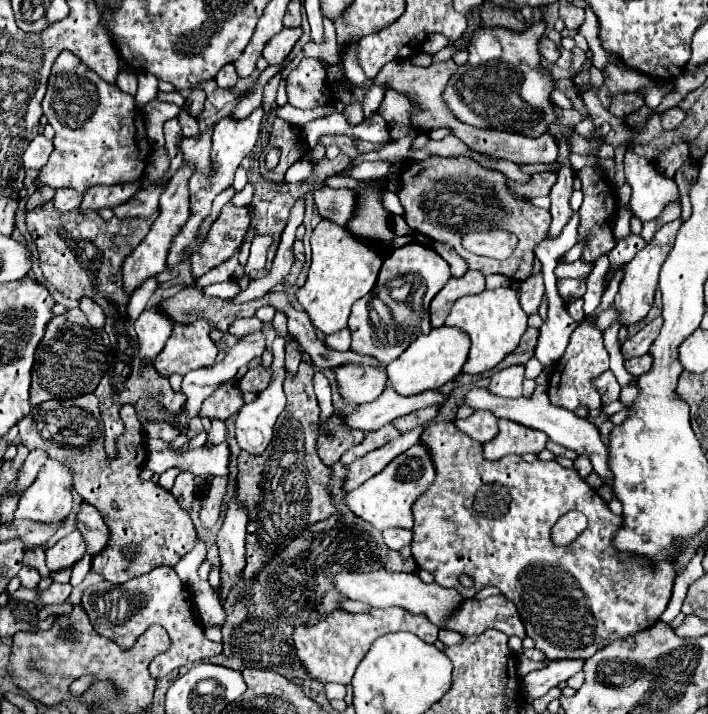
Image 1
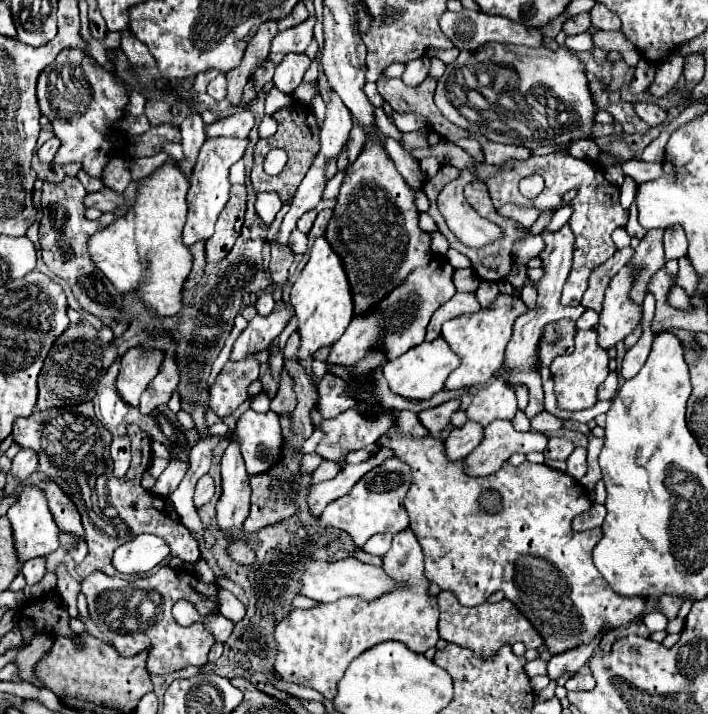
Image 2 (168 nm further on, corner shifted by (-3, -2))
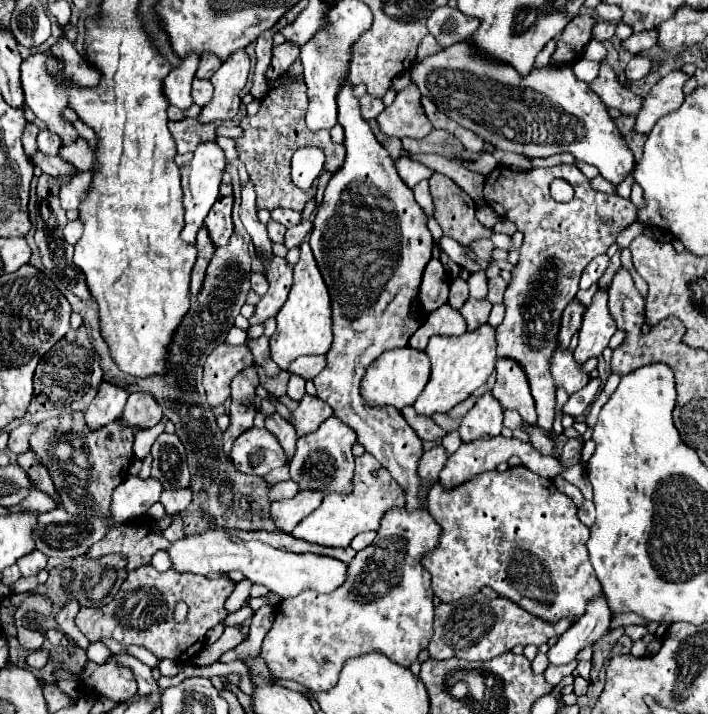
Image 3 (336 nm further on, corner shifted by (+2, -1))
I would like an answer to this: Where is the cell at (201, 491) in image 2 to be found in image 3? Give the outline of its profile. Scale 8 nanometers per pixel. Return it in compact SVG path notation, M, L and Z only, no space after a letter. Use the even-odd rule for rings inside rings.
M190 487L188 489L180 489L180 491L164 491L162 497L160 497L160 503L164 505L168 515L184 511L190 505L190 501L192 501Z

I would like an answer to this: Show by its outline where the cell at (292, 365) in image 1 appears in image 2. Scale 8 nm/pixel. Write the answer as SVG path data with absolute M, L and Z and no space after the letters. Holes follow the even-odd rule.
M283 370L281 380L279 380L279 390L271 402L271 410L277 414L293 412L295 404L297 404L297 396L293 390L293 378L291 378L291 374L287 374L287 370Z

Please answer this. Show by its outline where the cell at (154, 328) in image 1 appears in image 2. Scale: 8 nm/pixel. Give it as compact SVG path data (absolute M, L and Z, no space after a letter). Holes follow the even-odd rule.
M133 346L131 350L125 352L121 360L121 372L117 378L117 390L127 404L137 406L143 390L155 378L161 360L163 360L161 348Z

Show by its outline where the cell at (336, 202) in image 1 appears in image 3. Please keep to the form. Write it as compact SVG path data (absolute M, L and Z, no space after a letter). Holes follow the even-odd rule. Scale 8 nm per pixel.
M300 221L298 225L286 229L286 235L284 235L284 247L286 249L292 249L292 247L298 247L300 241L304 241L304 237L312 231L312 223L310 221Z

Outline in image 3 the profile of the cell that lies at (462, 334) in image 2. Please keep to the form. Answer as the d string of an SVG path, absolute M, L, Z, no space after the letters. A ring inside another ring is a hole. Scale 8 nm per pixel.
M486 323L472 333L460 337L432 337L428 347L430 359L430 381L414 401L414 411L422 417L432 417L434 413L448 413L454 405L468 399L472 391L486 383L496 365L496 339L494 329Z

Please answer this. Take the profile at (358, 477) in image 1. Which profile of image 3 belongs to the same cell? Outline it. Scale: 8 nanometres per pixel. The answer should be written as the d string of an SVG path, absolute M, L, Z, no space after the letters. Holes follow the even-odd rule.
M300 491L296 497L292 499L284 499L284 501L274 501L270 505L270 519L274 523L274 527L282 533L292 533L292 529L306 517L310 515L320 501L324 499L324 491L316 491L316 493L308 493L308 491Z

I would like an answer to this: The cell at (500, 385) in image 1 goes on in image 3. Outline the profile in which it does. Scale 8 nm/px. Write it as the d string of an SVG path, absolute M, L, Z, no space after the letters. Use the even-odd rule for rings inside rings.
M492 393L482 395L476 405L466 413L466 417L462 419L458 433L460 433L460 441L478 441L482 437L496 437L502 431L502 415L504 409L498 403L496 397L492 397Z

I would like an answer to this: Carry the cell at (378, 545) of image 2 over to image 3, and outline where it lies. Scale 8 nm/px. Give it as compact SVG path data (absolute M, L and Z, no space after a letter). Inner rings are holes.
M374 531L360 533L360 535L356 535L356 537L350 541L350 547L352 547L354 551L360 551L360 549L364 549L368 543L372 543L372 541L374 541L374 537L376 537L376 533L374 533Z

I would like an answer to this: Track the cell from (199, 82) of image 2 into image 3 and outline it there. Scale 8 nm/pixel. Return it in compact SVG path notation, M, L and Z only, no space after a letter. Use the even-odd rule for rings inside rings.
M202 53L200 57L200 67L196 71L198 79L210 79L212 73L220 67L220 59L214 53Z

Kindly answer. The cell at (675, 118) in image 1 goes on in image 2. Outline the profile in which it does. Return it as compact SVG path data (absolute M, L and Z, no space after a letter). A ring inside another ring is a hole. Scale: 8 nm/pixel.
M641 102L641 104L635 104L635 112L641 120L645 120L649 126L661 126L665 120L667 120L667 110L663 110L661 106L657 104L647 104L647 102Z

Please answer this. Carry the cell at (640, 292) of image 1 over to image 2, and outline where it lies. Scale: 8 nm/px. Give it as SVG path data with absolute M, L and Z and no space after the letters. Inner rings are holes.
M623 266L619 270L619 274L613 276L607 292L605 292L605 300L603 300L603 312L599 314L599 346L609 350L611 346L615 346L617 342L621 342L623 338L627 338L637 324L643 318L643 306L637 306L633 300L629 300L629 290L633 288L633 274L629 274L629 266Z

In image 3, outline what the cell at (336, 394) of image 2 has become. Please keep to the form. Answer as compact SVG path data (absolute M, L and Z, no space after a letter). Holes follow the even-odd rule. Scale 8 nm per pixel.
M304 395L304 399L298 405L298 409L292 413L292 417L288 421L294 425L296 435L302 437L302 435L312 433L330 415L332 415L332 409L324 401L320 401L318 397Z

